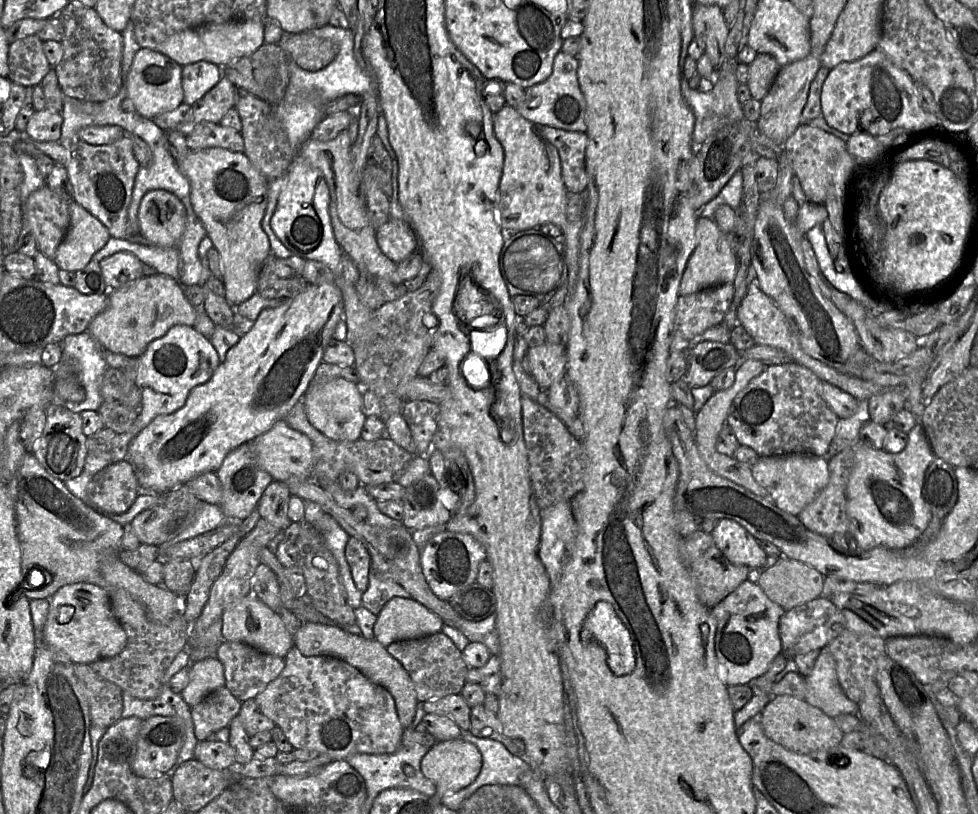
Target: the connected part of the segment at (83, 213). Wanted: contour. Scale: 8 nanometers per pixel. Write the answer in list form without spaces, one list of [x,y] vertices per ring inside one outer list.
[[[75,201],[70,203],[69,214],[70,224],[67,233],[58,246],[53,260],[60,269],[76,272],[87,266],[93,255],[106,245],[111,236],[100,220]]]

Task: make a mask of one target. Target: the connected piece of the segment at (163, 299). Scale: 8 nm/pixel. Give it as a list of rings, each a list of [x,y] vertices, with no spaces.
[[[156,273],[142,276],[134,283],[109,290],[107,308],[90,323],[88,332],[103,349],[128,357],[139,357],[154,340],[164,336],[172,327],[194,327],[197,311],[189,302],[183,287],[173,278]]]

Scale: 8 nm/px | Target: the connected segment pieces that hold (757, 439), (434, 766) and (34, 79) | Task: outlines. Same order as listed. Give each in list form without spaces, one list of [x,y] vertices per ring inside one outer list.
[[[797,362],[769,365],[735,397],[726,423],[733,429],[739,444],[752,448],[759,456],[788,454],[826,456],[836,435],[839,418],[822,397],[821,383],[819,377]]]
[[[465,736],[437,742],[421,761],[423,774],[437,787],[437,795],[453,793],[469,786],[482,768],[482,755]]]
[[[37,35],[27,36],[9,44],[8,79],[25,87],[41,84],[52,69],[44,50],[43,41]]]

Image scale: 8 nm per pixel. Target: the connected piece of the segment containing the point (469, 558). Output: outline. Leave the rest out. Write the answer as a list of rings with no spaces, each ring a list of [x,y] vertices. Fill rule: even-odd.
[[[440,532],[420,552],[420,565],[428,586],[439,599],[445,601],[475,583],[479,568],[484,562],[488,562],[485,548],[470,534]]]

